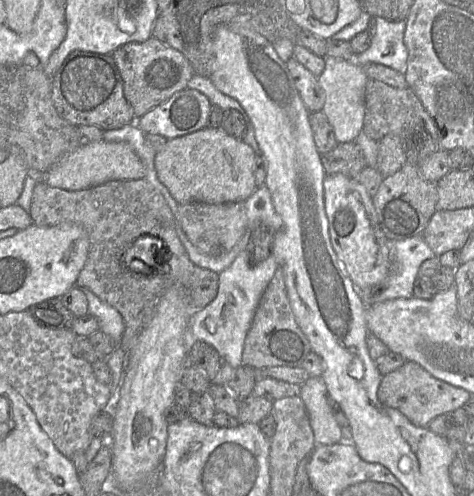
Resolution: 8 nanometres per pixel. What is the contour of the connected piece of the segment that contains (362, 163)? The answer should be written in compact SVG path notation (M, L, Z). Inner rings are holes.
M355 141L338 143L333 150L322 155L322 164L326 175L342 174L357 180L367 166L364 153Z

